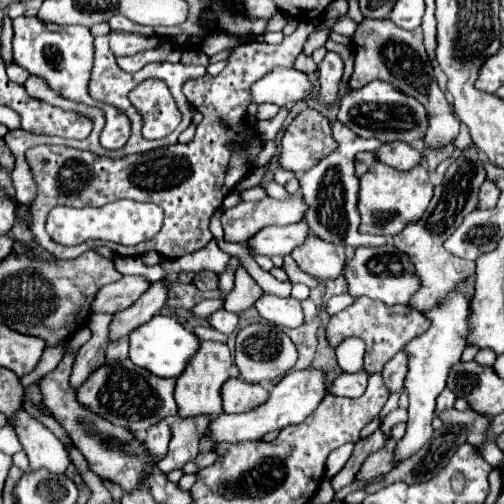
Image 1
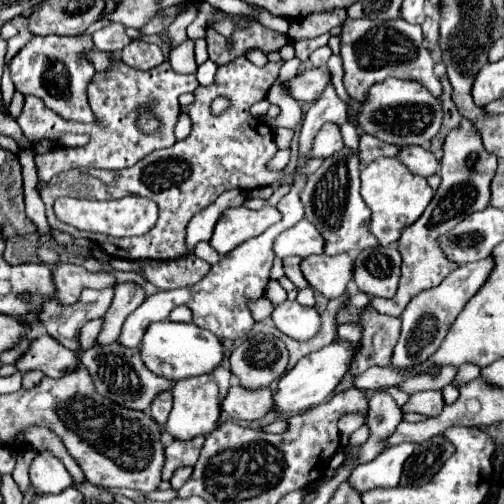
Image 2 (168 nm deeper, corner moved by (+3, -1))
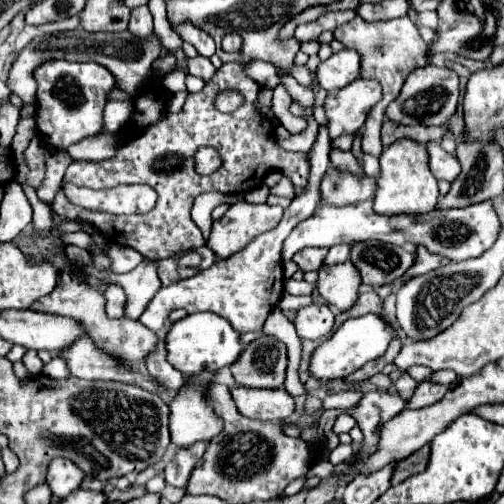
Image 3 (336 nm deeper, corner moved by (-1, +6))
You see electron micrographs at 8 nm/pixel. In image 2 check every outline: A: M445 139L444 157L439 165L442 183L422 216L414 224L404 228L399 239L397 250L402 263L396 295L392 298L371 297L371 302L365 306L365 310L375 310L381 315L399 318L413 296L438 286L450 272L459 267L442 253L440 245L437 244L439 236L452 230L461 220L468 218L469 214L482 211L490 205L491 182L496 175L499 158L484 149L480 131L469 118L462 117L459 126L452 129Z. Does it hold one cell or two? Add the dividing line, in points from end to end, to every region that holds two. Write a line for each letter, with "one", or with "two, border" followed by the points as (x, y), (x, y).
A: one

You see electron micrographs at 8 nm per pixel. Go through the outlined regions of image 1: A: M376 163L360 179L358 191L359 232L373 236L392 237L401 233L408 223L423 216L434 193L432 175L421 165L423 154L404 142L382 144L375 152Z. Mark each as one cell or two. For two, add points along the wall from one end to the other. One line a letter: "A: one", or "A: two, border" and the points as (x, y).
A: two, border (376, 162), (383, 162), (399, 170), (408, 170), (420, 164)

